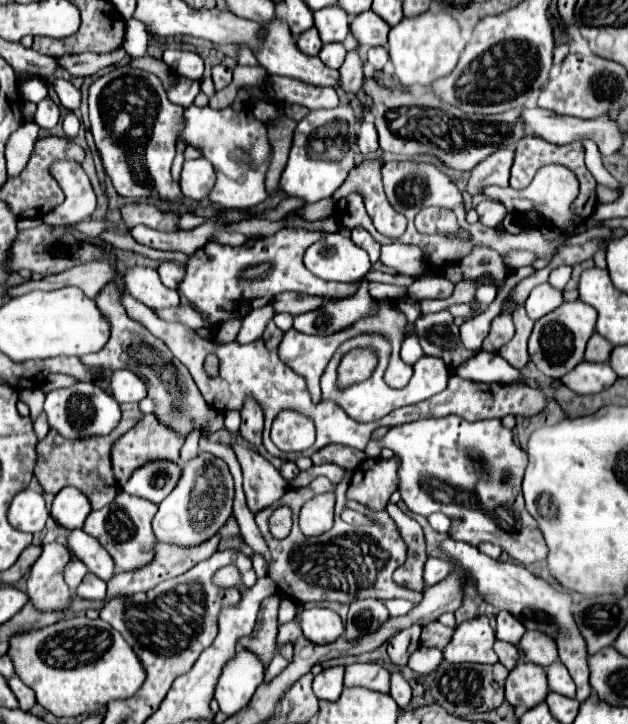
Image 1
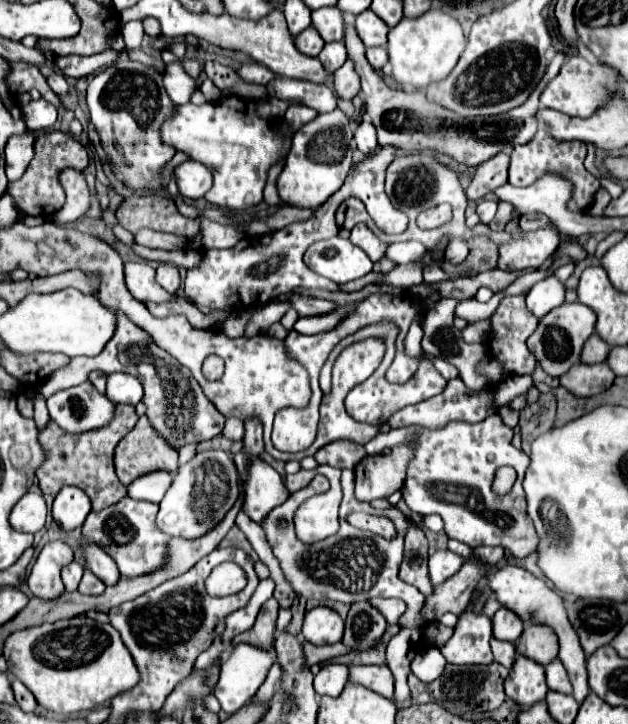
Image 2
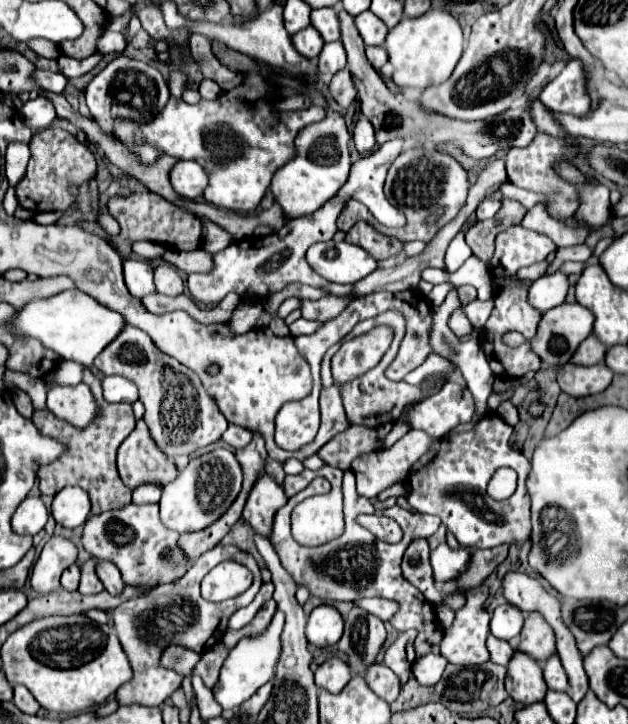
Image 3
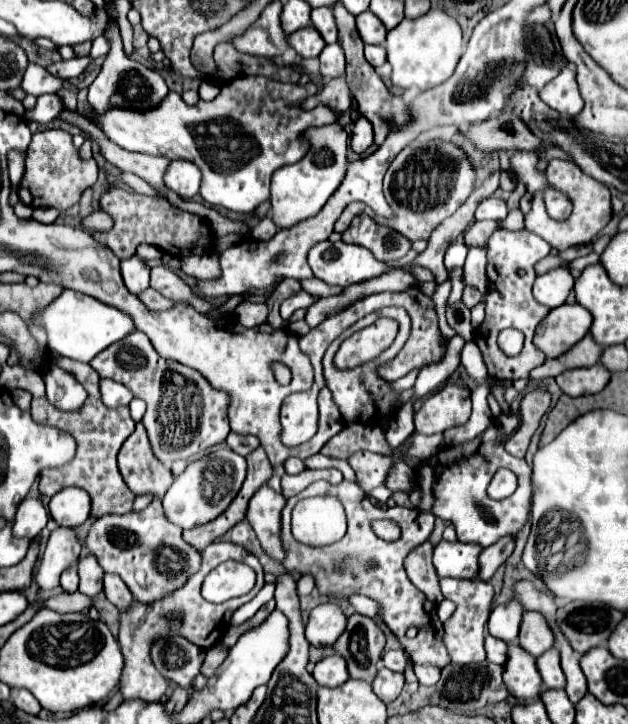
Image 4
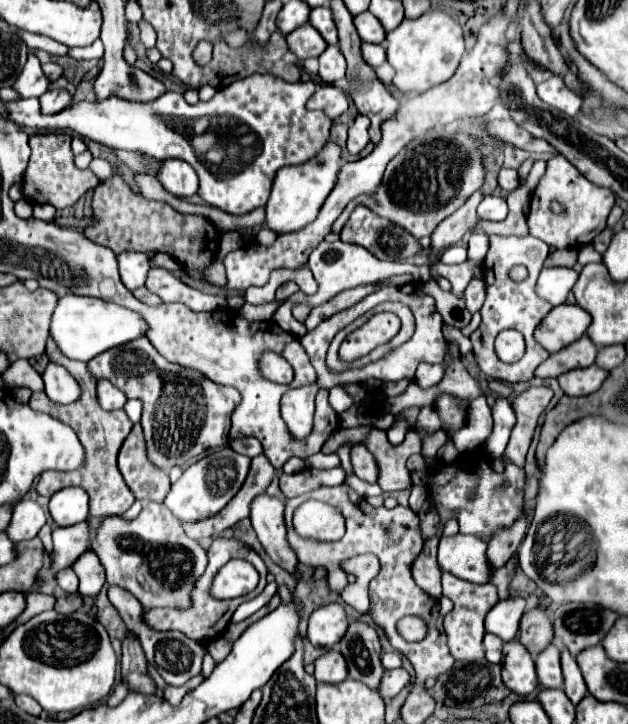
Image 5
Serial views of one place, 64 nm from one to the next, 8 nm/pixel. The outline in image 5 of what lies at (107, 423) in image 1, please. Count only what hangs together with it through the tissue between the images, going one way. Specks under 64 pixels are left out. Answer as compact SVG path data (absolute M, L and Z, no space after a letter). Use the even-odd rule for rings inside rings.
M48 364L44 374L44 384L46 384L46 394L52 402L56 404L72 404L80 400L80 384L76 384L74 376L64 370L58 364Z

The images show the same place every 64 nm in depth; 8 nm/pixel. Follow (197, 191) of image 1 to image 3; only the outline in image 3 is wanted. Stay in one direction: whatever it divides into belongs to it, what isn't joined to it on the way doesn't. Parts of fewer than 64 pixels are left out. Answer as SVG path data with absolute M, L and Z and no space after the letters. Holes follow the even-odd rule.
M180 160L172 168L170 180L172 180L176 194L182 198L190 198L190 200L200 198L204 188L208 186L208 174L204 172L204 168L200 168L200 164L196 164L196 162L188 162L188 160Z

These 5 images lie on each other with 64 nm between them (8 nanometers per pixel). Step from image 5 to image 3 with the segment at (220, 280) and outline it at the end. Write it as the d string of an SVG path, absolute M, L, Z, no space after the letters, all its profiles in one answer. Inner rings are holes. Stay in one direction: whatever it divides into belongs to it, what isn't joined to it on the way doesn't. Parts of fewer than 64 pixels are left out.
M168 248L160 258L168 264L174 264L178 270L184 270L186 274L208 272L212 268L212 254L208 254L202 248L192 250L192 252L176 252L176 250Z

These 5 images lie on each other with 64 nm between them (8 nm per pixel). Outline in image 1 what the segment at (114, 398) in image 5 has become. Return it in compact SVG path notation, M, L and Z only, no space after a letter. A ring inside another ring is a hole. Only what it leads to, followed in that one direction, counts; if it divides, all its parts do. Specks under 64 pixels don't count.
M116 370L112 374L110 390L120 404L140 402L142 398L146 398L146 384L134 372L128 372L128 370Z

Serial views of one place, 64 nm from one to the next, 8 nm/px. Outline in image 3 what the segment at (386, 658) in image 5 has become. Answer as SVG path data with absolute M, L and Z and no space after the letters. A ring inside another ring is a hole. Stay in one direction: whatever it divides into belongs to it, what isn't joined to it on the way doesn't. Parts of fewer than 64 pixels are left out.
M398 634L398 638L390 644L384 656L384 664L400 678L400 684L404 686L408 678L412 676L412 662L416 658L414 652L414 640L410 640L408 634Z

